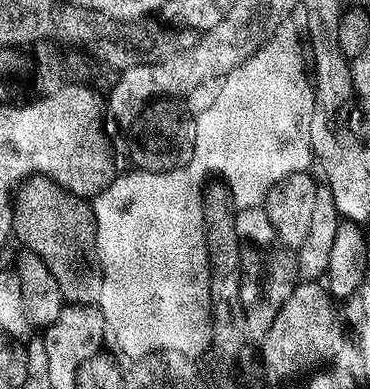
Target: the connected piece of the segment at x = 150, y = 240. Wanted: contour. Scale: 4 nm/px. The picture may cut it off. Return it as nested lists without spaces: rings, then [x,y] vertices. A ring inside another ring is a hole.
[[[289,23],[282,24],[281,28],[277,30],[276,33],[273,34],[272,37],[269,38],[268,42],[265,44],[259,52],[256,53],[251,59],[247,59],[243,64],[239,67],[235,67],[235,71],[231,71],[227,76],[220,82],[221,90],[218,91],[217,94],[213,97],[213,102],[210,103],[209,106],[206,107],[205,110],[202,111],[201,114],[196,114],[195,117],[195,124],[197,130],[195,131],[195,143],[193,144],[193,154],[191,155],[191,159],[187,164],[185,164],[184,169],[179,170],[176,169],[175,171],[171,171],[170,173],[146,173],[144,171],[132,171],[133,173],[125,173],[122,172],[120,175],[114,177],[113,182],[108,185],[102,193],[98,193],[96,197],[92,198],[91,201],[91,208],[93,211],[93,221],[97,224],[97,230],[95,231],[95,239],[97,240],[97,262],[101,265],[101,274],[103,275],[103,295],[101,296],[101,300],[99,302],[99,308],[101,313],[105,317],[105,327],[108,333],[108,336],[111,338],[111,341],[114,341],[115,344],[118,345],[119,348],[122,349],[123,352],[129,356],[129,359],[140,359],[142,357],[147,357],[151,353],[181,353],[183,356],[188,357],[190,359],[197,359],[197,356],[200,355],[201,352],[204,351],[206,348],[207,350],[213,344],[213,319],[211,316],[211,302],[209,300],[209,252],[205,249],[205,227],[203,224],[203,184],[201,185],[201,180],[204,179],[208,173],[218,173],[220,180],[223,182],[230,198],[232,204],[236,206],[238,210],[242,209],[256,209],[258,207],[264,206],[265,197],[269,193],[269,189],[273,185],[277,185],[281,182],[287,175],[291,175],[292,173],[299,173],[310,168],[309,164],[312,166],[315,161],[315,149],[312,144],[309,145],[305,142],[305,129],[301,126],[301,121],[297,117],[292,117],[291,114],[288,113],[285,109],[280,109],[281,105],[281,81],[283,84],[286,85],[287,88],[290,89],[293,93],[301,93],[304,91],[305,88],[310,88],[311,85],[311,77],[305,74],[305,61],[301,58],[301,37],[299,34],[296,33],[295,30],[289,26]]]

